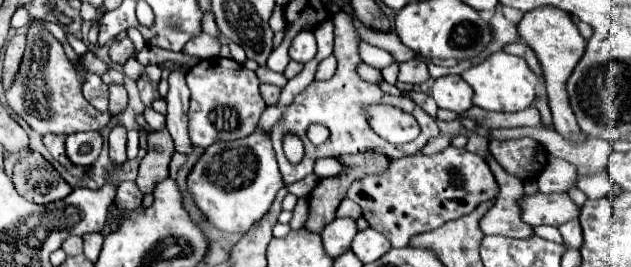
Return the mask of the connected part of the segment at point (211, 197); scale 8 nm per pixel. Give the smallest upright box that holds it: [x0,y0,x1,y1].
[186,18,334,234]

